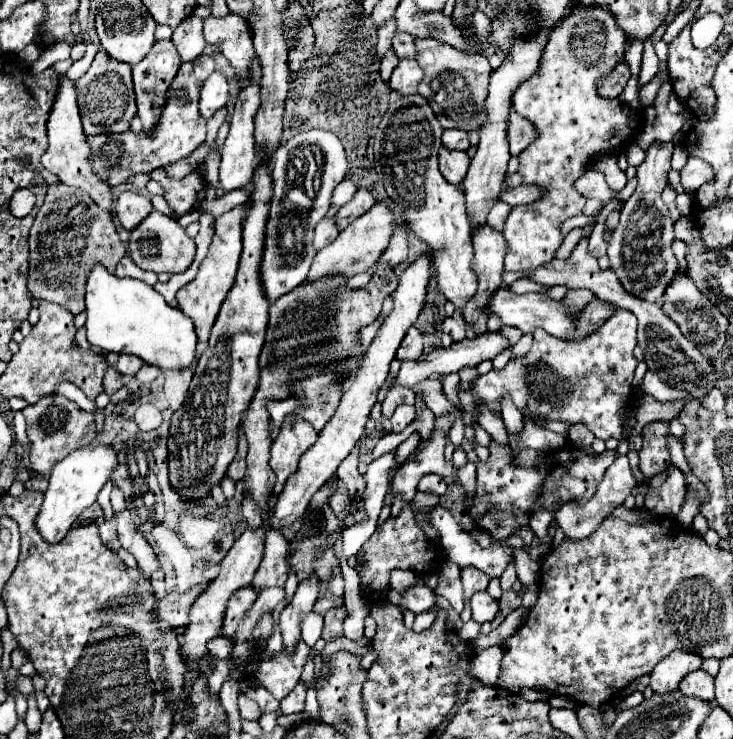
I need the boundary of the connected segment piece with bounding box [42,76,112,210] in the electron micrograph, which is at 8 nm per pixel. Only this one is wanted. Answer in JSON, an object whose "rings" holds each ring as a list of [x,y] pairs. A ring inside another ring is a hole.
{"rings":[[[62,76],[60,84],[58,84],[58,92],[54,96],[54,104],[50,108],[48,114],[48,150],[42,156],[42,166],[50,172],[54,172],[62,184],[66,186],[76,186],[82,188],[84,192],[88,192],[92,196],[92,200],[96,200],[96,204],[100,204],[100,208],[110,210],[112,204],[112,192],[110,186],[104,184],[98,176],[94,176],[94,172],[90,170],[90,148],[86,144],[86,136],[82,132],[82,124],[80,124],[80,112],[78,112],[78,104],[76,104],[76,92],[74,92],[74,84],[70,78]]]}

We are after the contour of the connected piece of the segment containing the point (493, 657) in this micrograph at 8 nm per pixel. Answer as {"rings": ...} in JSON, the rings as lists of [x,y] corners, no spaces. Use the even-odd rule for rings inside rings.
{"rings":[[[490,646],[476,654],[476,660],[472,660],[472,676],[478,678],[484,684],[494,686],[498,682],[500,674],[500,660],[504,656],[502,646]]]}

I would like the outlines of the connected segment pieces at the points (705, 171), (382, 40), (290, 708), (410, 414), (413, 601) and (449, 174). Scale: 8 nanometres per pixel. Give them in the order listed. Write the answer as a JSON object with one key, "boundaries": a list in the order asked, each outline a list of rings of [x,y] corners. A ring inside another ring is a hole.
{"boundaries":[[[[688,158],[686,166],[680,172],[680,184],[682,184],[682,188],[686,192],[694,192],[706,180],[712,180],[712,168],[708,168],[708,164],[704,164],[704,160]]],[[[388,20],[388,22],[378,30],[378,46],[376,46],[376,56],[378,56],[378,58],[382,58],[382,54],[386,54],[386,52],[390,50],[394,32],[396,32],[396,24],[392,24],[392,20]]],[[[298,682],[294,690],[280,700],[280,710],[282,714],[292,714],[292,712],[302,712],[304,710],[304,698],[306,698],[306,686],[304,682]]],[[[398,406],[390,418],[392,424],[392,432],[402,432],[416,416],[416,408],[414,406]]],[[[414,584],[414,586],[406,588],[404,592],[396,592],[394,588],[388,588],[386,600],[418,614],[418,612],[430,610],[434,606],[434,592],[430,588],[426,588],[426,584]]],[[[440,146],[438,162],[440,162],[440,172],[442,172],[442,176],[444,176],[450,184],[458,184],[458,182],[462,182],[462,178],[464,178],[466,172],[468,172],[470,158],[468,158],[466,152],[448,150],[446,146]]]]}

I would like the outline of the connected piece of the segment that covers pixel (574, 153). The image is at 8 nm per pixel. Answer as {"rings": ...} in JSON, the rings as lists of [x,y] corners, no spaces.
{"rings":[[[576,4],[570,8],[568,16],[560,18],[554,28],[550,30],[548,44],[542,52],[538,72],[526,80],[524,86],[516,90],[516,96],[512,98],[514,110],[530,120],[538,132],[538,138],[518,156],[520,168],[518,174],[524,178],[522,184],[536,184],[546,190],[536,202],[526,204],[526,206],[514,206],[506,218],[504,224],[504,240],[508,244],[508,252],[504,258],[504,268],[506,270],[532,270],[544,262],[552,262],[556,258],[556,250],[560,248],[562,234],[560,226],[572,218],[582,214],[582,208],[586,204],[586,196],[582,196],[574,182],[590,168],[596,156],[600,154],[620,154],[624,152],[640,134],[640,128],[644,126],[644,114],[636,110],[634,106],[622,102],[620,98],[602,98],[598,94],[598,80],[600,76],[606,76],[614,70],[618,64],[618,56],[624,60],[624,52],[628,46],[628,38],[624,32],[618,28],[616,18],[612,12],[608,12],[602,6],[588,6],[584,8],[582,4]]]}

